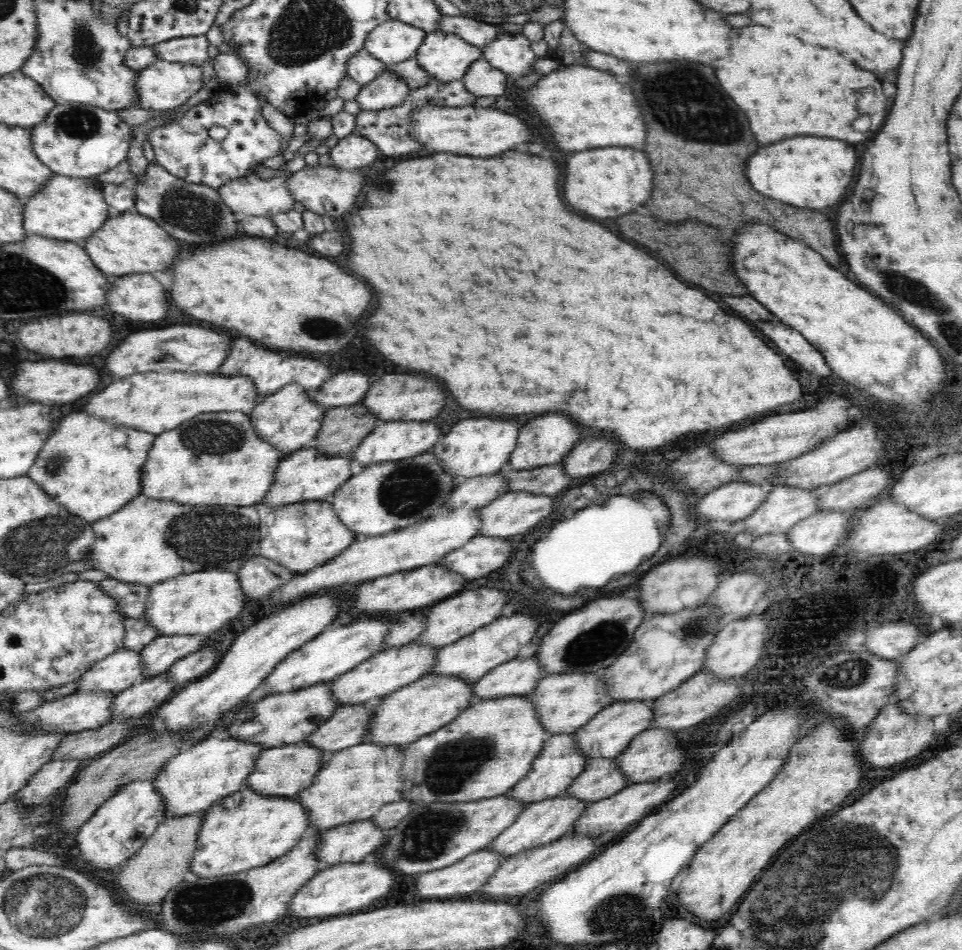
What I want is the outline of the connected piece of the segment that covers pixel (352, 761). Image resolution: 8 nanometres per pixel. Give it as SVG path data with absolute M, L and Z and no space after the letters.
M363 742L325 758L310 786L292 797L304 806L302 812L308 816L308 831L321 834L346 824L361 823L372 818L385 804L402 801L402 796L398 796L399 757L402 757L401 748L378 748Z

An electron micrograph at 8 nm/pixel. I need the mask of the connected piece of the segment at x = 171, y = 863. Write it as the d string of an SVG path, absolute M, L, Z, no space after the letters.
M202 813L182 819L168 818L155 828L154 834L142 848L122 866L118 884L126 898L138 906L160 904L171 888L178 886L188 872L188 864L194 854L195 838Z

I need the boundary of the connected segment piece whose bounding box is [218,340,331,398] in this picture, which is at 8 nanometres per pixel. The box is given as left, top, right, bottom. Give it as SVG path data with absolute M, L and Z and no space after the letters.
M230 340L228 346L230 346L230 352L226 362L220 366L218 374L230 376L230 378L246 378L256 398L267 397L289 384L294 384L299 390L312 394L331 376L328 368L318 360L306 360L298 355L282 356L276 352L266 352L266 348L258 348L256 344L250 344L250 340Z

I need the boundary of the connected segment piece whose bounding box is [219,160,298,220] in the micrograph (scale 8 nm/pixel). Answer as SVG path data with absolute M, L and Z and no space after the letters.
M285 160L285 163L278 168L278 174L272 178L260 178L254 171L251 171L226 183L219 190L226 205L242 217L249 215L258 218L265 217L270 220L274 220L276 216L285 214L285 212L294 211L294 206L298 201L296 201L294 193L290 191L289 184L292 183L292 178L296 172L292 173L290 170L286 170L287 161Z

